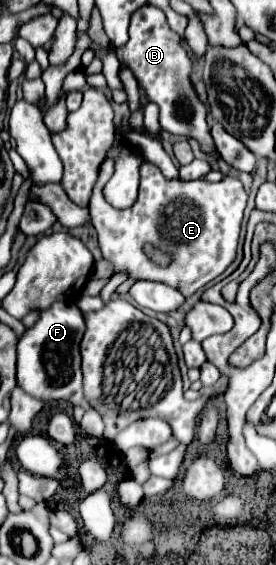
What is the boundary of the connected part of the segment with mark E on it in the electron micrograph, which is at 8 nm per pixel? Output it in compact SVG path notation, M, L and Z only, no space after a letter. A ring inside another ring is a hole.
M106 158L100 166L88 210L100 238L102 254L114 264L114 272L126 270L130 278L136 280L164 282L180 290L184 296L190 296L228 268L236 256L240 222L248 198L240 180L232 176L222 182L166 180L158 166L144 160L140 164L138 200L130 208L118 210L112 208L102 194L112 174L114 160ZM146 244L154 244L158 250L168 252L172 262L160 266L148 260L144 254Z

